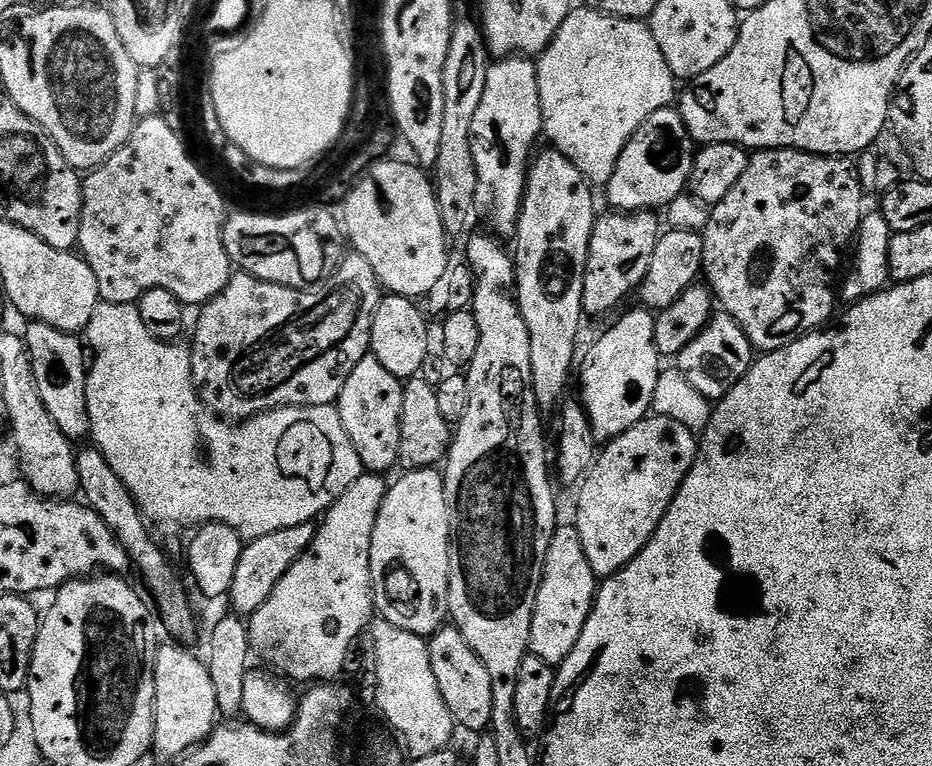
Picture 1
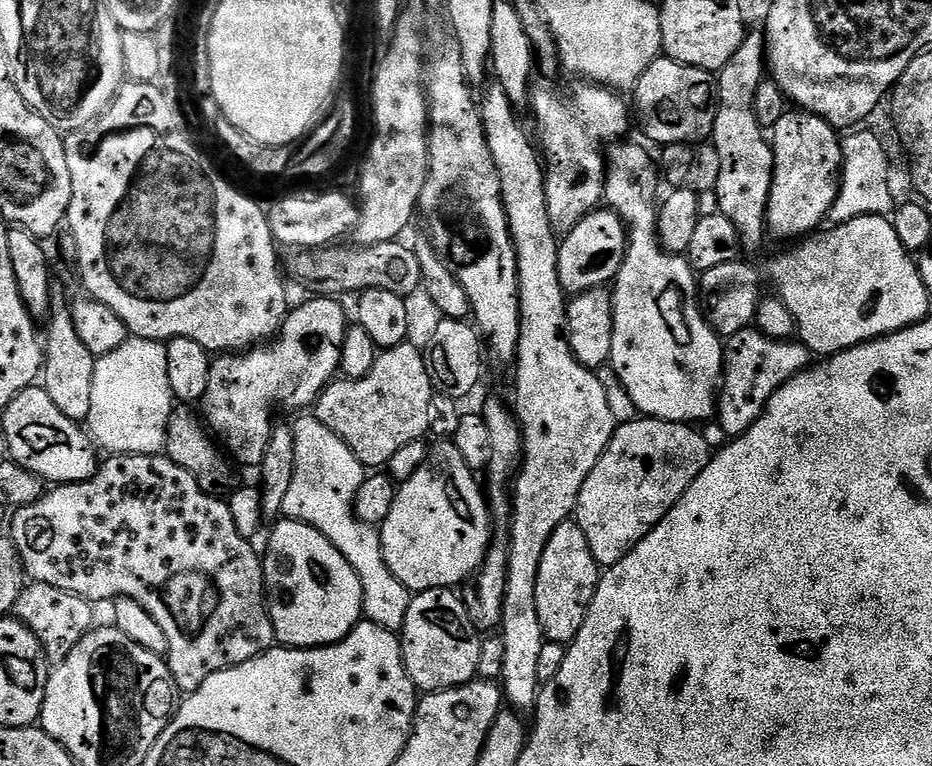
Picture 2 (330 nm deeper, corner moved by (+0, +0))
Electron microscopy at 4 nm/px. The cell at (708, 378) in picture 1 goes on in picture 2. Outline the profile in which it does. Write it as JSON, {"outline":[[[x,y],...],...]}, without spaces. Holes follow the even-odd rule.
{"outline":[[[754,326],[743,328],[738,334],[727,337],[724,345],[724,374],[716,398],[716,416],[728,437],[746,434],[766,410],[770,398],[790,378],[803,372],[813,363],[814,353],[799,338],[777,340],[759,332]]]}

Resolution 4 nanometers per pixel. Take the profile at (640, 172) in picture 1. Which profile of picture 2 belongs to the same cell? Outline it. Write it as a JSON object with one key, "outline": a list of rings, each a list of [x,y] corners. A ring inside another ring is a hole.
{"outline":[[[611,210],[592,212],[560,240],[558,278],[565,293],[575,294],[611,285],[628,249],[628,226],[619,213]]]}

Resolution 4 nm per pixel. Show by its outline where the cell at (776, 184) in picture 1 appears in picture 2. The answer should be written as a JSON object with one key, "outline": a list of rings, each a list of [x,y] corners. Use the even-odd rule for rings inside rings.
{"outline":[[[789,110],[770,129],[770,139],[774,150],[774,178],[768,199],[768,232],[795,241],[815,233],[828,220],[828,212],[838,198],[840,173],[844,170],[842,136],[822,116]]]}

